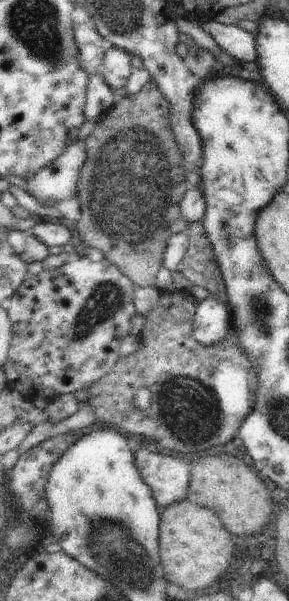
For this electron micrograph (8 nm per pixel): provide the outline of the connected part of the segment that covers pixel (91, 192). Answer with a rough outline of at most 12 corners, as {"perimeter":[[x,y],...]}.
{"perimeter":[[153,79],[87,139],[77,229],[137,288],[192,226]]}

